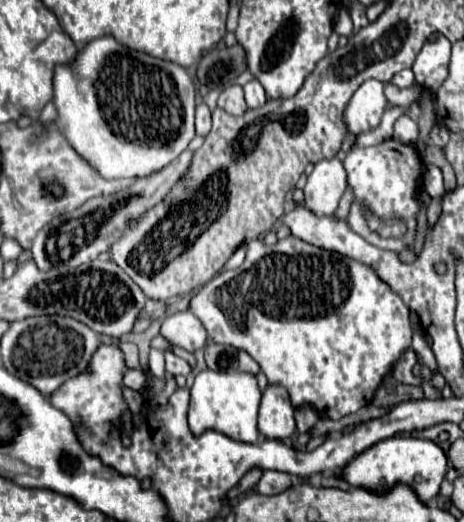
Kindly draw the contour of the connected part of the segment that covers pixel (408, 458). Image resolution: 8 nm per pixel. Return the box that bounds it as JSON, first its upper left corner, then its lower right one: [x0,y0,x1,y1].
[341,435,447,503]

